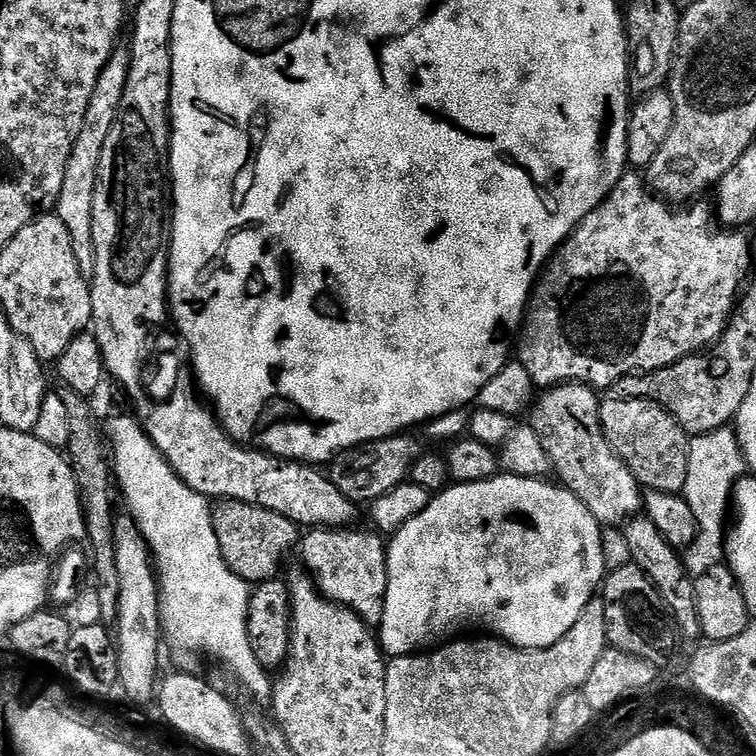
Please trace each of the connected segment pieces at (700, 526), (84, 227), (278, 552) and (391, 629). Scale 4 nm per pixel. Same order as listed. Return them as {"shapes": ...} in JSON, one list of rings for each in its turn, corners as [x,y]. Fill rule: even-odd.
{"shapes":[[[[731,427],[719,428],[705,436],[691,437],[690,441],[689,469],[682,495],[690,510],[694,510],[696,537],[689,548],[683,549],[682,555],[689,576],[695,578],[725,563],[726,525],[730,520],[730,505],[734,500],[736,484],[746,475],[746,465],[740,443]]],[[[117,50],[108,59],[106,67],[98,74],[98,86],[94,86],[94,94],[90,98],[90,106],[86,106],[86,118],[82,118],[82,130],[78,130],[78,138],[74,142],[74,150],[70,150],[70,162],[66,162],[66,178],[62,178],[62,190],[58,194],[54,214],[70,230],[70,242],[74,246],[74,258],[78,258],[78,270],[82,270],[82,278],[91,281],[94,274],[94,190],[98,182],[98,166],[102,158],[102,146],[106,146],[106,137],[110,134],[110,126],[114,126],[114,118],[118,114],[118,106],[122,102],[122,94],[126,90],[128,77],[129,53]]],[[[241,500],[219,501],[212,509],[212,525],[214,534],[218,534],[218,546],[226,566],[252,586],[273,579],[279,573],[276,571],[284,555],[297,547],[302,536],[301,529],[290,518],[282,518],[282,514],[274,514],[274,510],[262,510]]],[[[497,474],[492,480],[474,482],[473,484],[453,483],[443,492],[433,495],[428,501],[426,510],[406,526],[402,526],[391,537],[388,549],[388,585],[386,586],[386,606],[382,622],[378,626],[380,647],[389,657],[410,656],[425,650],[431,650],[445,642],[451,641],[457,634],[468,634],[471,628],[481,628],[481,633],[505,640],[515,648],[549,648],[558,642],[578,622],[578,614],[601,591],[606,575],[604,566],[604,537],[602,525],[586,510],[586,506],[573,492],[555,483],[548,484],[547,479],[531,480],[521,476]]]]}

